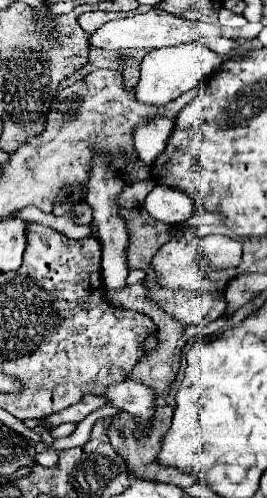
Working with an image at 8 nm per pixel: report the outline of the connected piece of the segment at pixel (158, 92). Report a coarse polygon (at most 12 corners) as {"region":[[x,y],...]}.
{"region":[[201,44],[145,54],[135,98],[163,108],[227,58]]}

